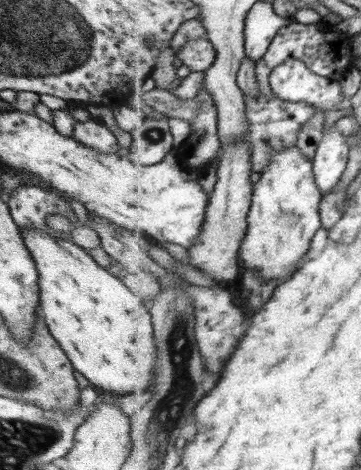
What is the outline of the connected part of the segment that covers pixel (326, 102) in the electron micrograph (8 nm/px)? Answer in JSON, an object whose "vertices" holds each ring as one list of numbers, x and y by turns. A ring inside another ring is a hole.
{"vertices":[[298,58,287,59,270,76,273,92,287,102,308,102,322,112,330,110,337,115,337,106,343,102,339,81,311,70]]}

